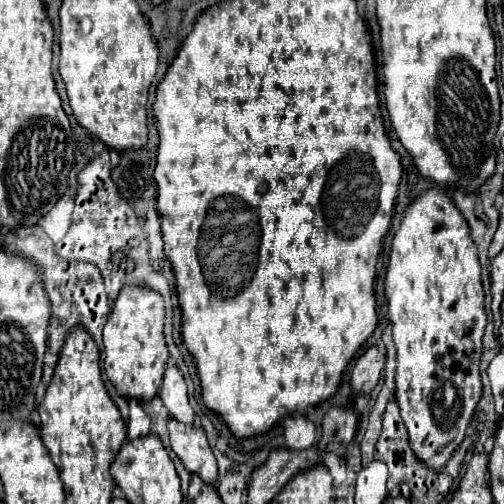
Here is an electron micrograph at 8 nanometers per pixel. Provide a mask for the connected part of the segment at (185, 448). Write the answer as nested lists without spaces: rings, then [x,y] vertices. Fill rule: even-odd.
[[[169,419],[171,449],[181,459],[185,469],[199,475],[205,483],[217,483],[217,461],[207,443],[205,431],[201,427],[181,425],[177,419]]]

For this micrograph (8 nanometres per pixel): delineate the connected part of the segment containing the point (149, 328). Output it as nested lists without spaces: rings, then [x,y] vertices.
[[[125,287],[121,297],[117,297],[109,321],[103,329],[105,347],[105,373],[115,389],[125,399],[151,401],[163,383],[165,365],[169,361],[169,351],[163,335],[165,307],[163,297],[147,287]]]

